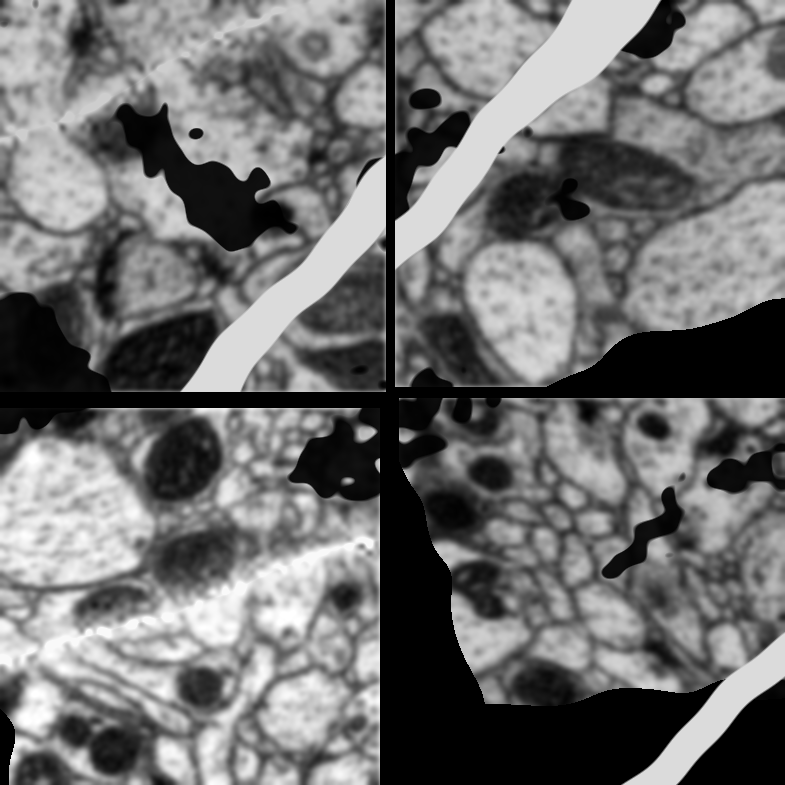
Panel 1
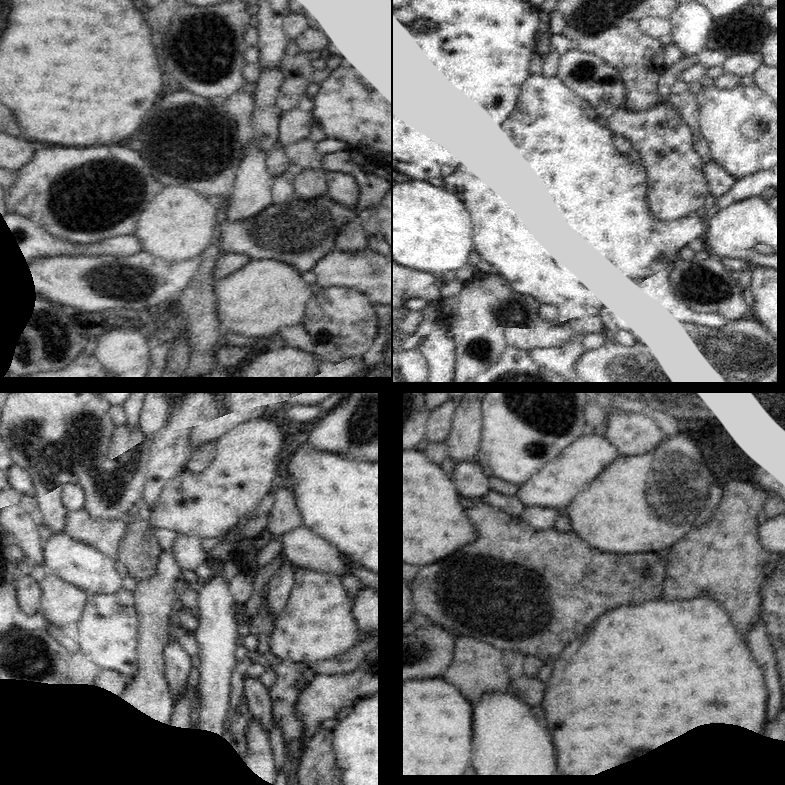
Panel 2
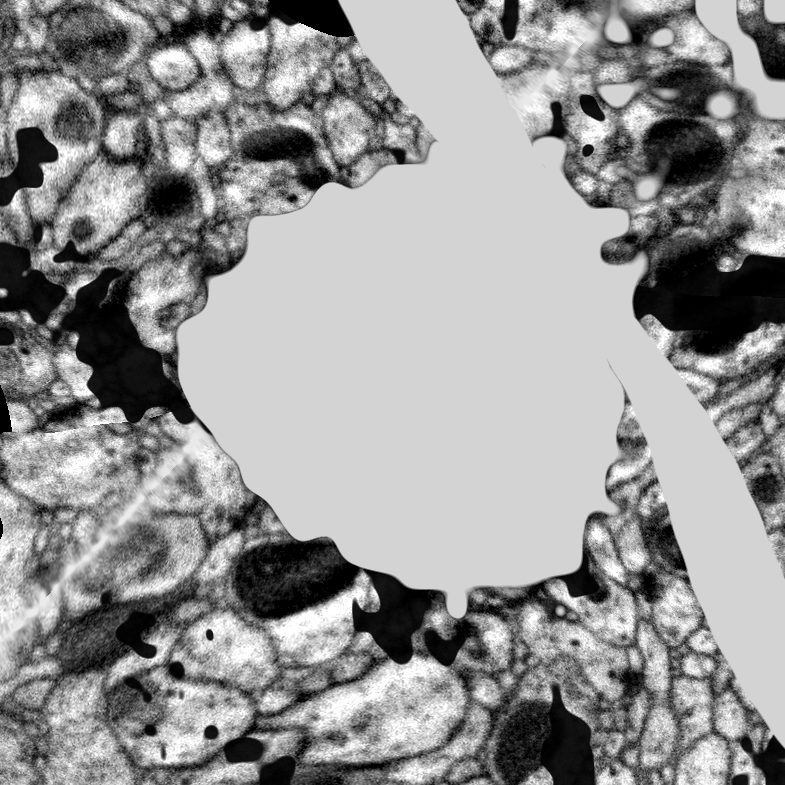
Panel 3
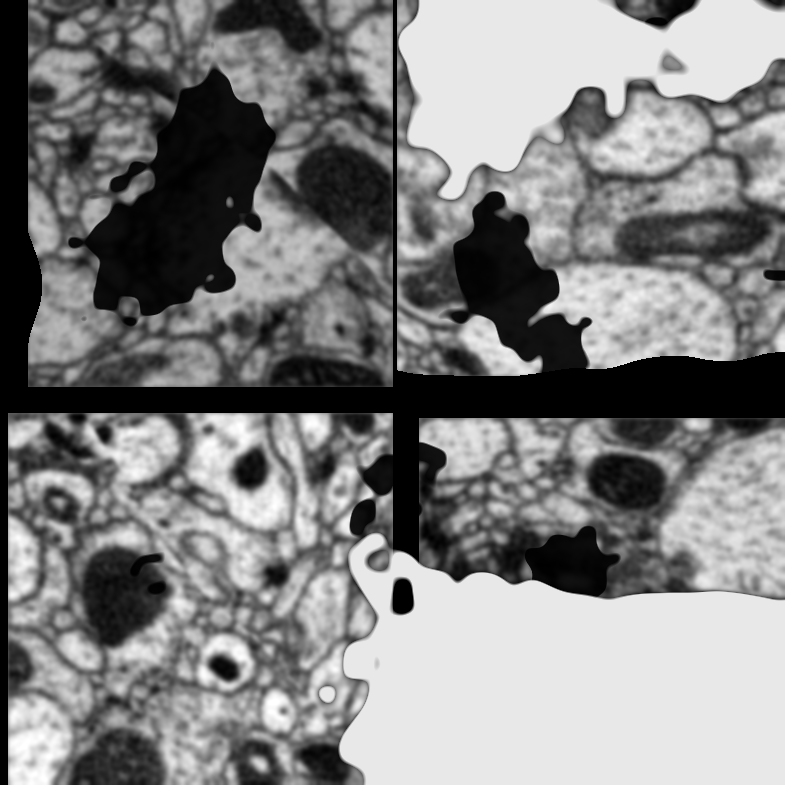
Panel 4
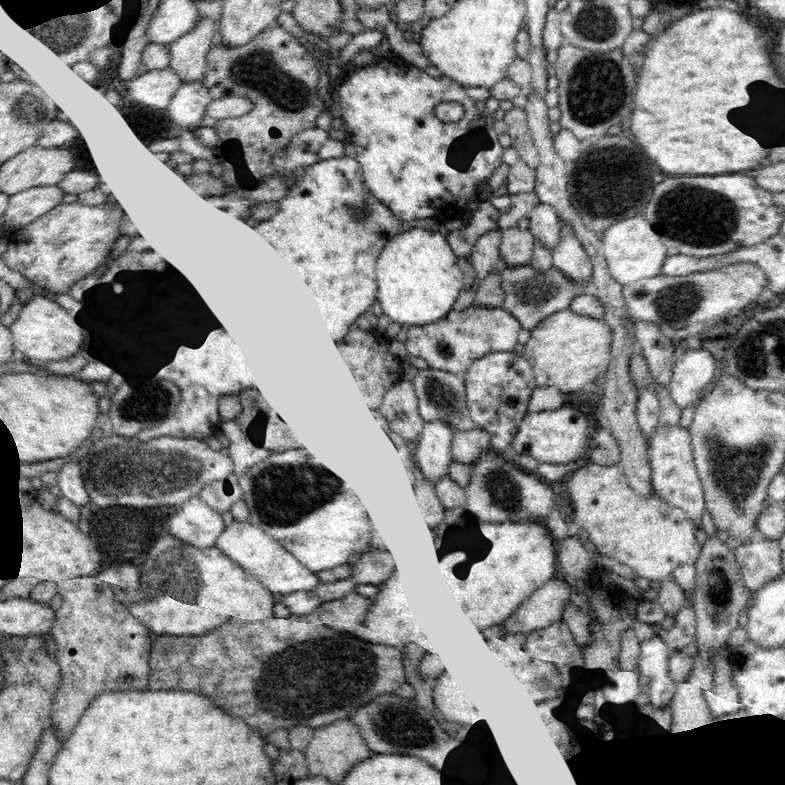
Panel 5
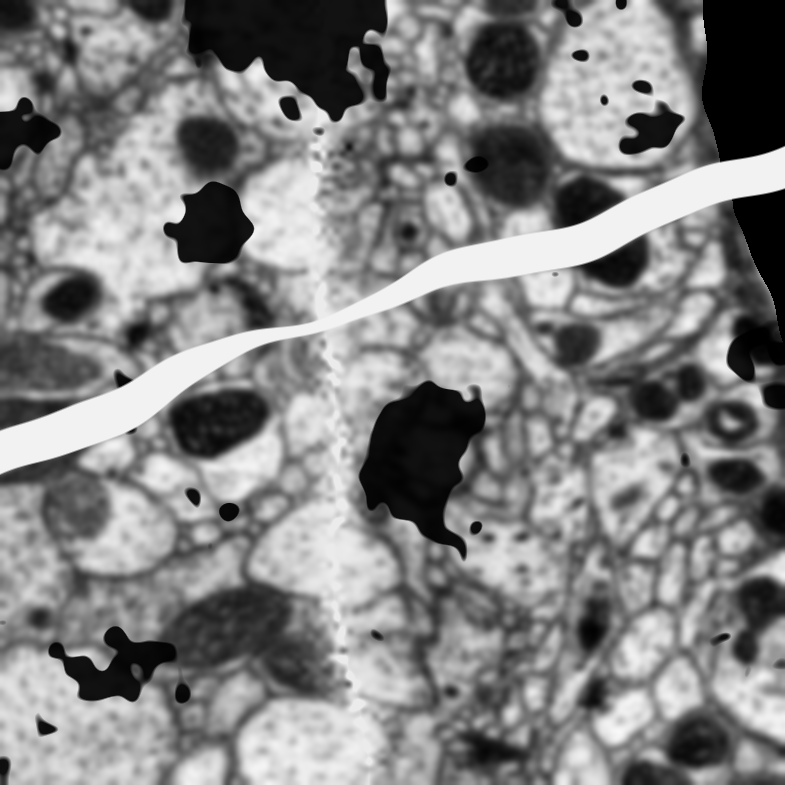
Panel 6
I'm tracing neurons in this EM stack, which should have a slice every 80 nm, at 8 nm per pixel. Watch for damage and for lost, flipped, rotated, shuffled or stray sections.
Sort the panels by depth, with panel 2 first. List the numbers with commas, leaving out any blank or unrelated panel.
2, 5, 6, 1, 3, 4

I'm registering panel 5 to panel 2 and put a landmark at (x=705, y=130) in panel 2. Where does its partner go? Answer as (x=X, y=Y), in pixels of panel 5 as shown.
(x=104, y=243)

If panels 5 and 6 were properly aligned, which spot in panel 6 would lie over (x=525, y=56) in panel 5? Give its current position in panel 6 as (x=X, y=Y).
(x=422, y=15)

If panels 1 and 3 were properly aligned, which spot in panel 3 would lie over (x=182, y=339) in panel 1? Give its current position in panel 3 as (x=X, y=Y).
(x=274, y=567)

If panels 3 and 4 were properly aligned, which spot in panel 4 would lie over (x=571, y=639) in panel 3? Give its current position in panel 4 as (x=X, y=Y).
(x=211, y=529)

